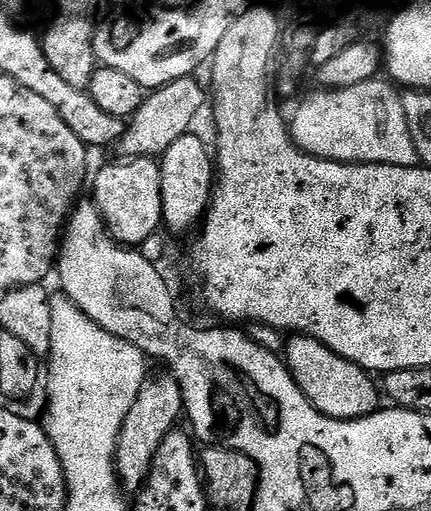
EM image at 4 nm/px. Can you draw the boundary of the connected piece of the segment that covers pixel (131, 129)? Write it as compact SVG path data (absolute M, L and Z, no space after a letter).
M184 76L162 87L149 91L144 97L144 104L139 108L124 129L124 136L118 143L119 155L124 158L134 156L163 156L178 138L189 135L193 131L192 123L196 115L206 108L206 88L192 76Z

